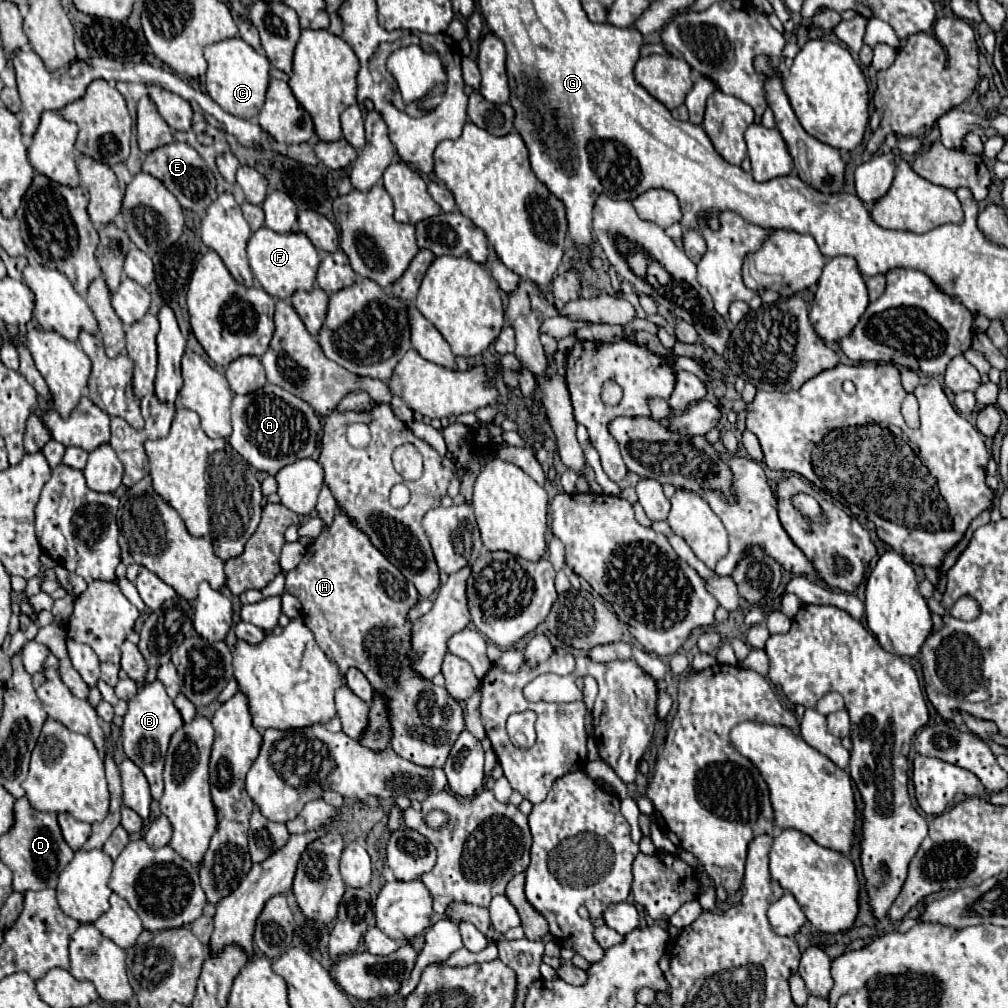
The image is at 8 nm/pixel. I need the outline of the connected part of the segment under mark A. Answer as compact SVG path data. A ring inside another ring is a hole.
M265 383L253 393L233 397L231 427L231 447L255 469L275 475L281 467L295 463L297 459L311 457L315 453L321 423L307 401L299 399L279 385Z

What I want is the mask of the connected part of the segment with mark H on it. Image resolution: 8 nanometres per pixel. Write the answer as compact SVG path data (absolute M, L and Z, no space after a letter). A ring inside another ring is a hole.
M337 507L333 523L325 527L321 535L307 547L301 563L285 575L285 593L291 593L301 601L305 625L313 631L313 637L323 653L337 663L339 673L345 675L347 669L355 665L369 679L375 691L381 691L389 697L393 751L421 767L443 767L453 743L465 729L465 723L463 709L447 693L447 689L435 687L431 681L423 681L423 677L415 675L411 669L407 657L407 649L411 647L411 621L407 619L407 611L419 601L419 593L415 585L411 585L403 573L389 563L389 559L377 547L373 547L369 537L353 523L349 515L343 513L341 507Z

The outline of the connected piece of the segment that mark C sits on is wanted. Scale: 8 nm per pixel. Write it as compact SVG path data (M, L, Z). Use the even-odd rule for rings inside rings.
M241 37L233 39L223 39L213 45L205 47L205 59L207 59L207 79L205 87L207 93L213 101L221 105L223 111L241 117L241 119L251 119L259 115L263 101L265 101L265 91L269 87L269 69L271 63L269 59L255 51L249 43L245 43Z

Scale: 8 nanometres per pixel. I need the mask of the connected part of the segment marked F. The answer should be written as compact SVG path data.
M261 227L251 233L247 241L249 265L259 281L259 285L277 299L289 299L299 289L313 289L315 269L319 267L317 249L311 245L309 237L303 233L275 233L267 227Z

